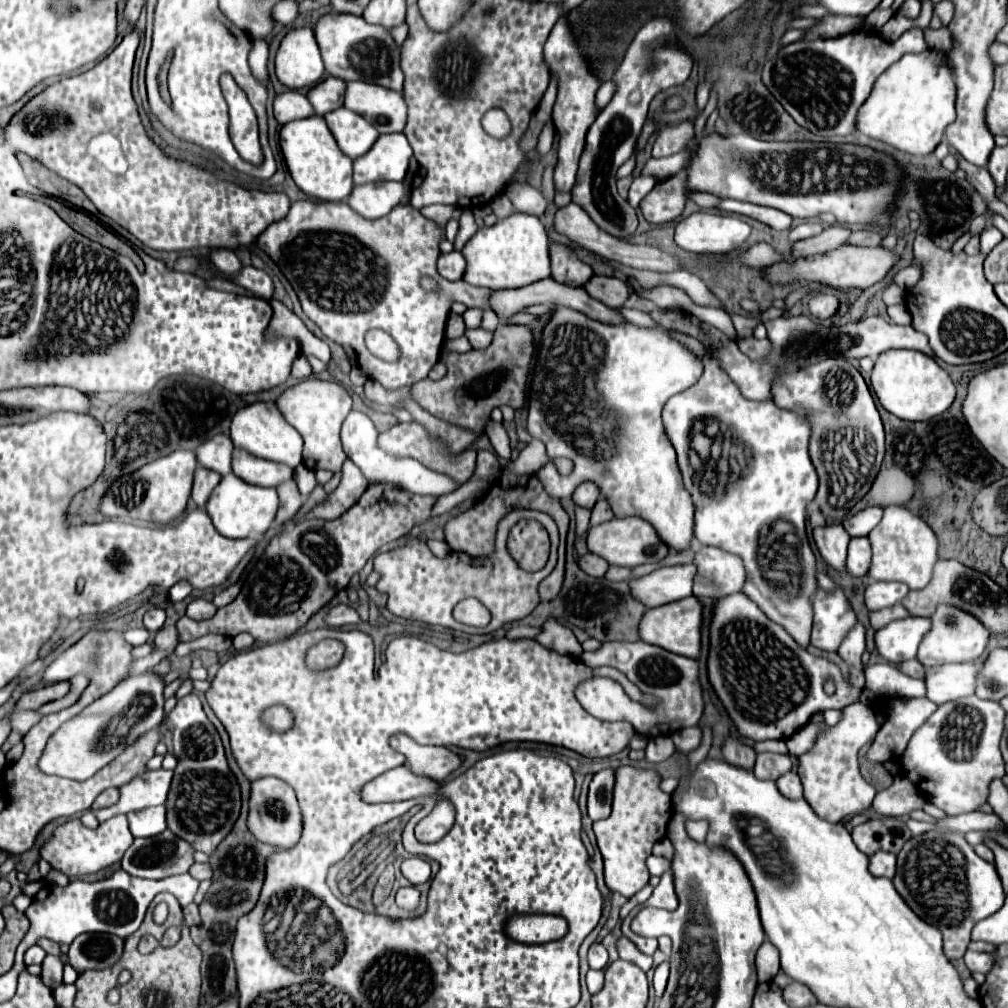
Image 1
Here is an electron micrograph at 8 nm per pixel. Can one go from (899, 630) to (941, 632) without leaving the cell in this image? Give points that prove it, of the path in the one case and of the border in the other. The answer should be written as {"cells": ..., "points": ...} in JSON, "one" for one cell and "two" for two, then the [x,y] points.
{"cells":"two","points":[[917,659],[917,654],[921,642],[923,642],[925,636],[928,635],[929,630],[931,630],[932,628],[932,622],[930,618]]}

